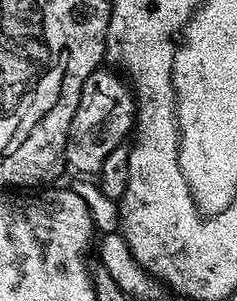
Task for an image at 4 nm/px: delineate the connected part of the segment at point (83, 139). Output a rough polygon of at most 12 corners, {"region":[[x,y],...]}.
{"region":[[117,69],[84,80],[68,128],[69,169],[97,175],[135,129]]}

